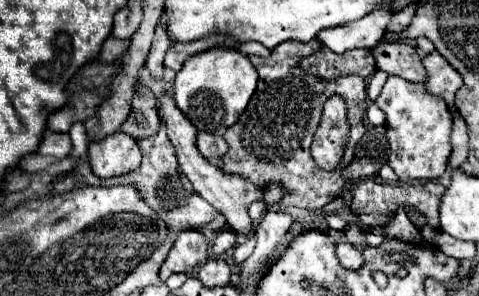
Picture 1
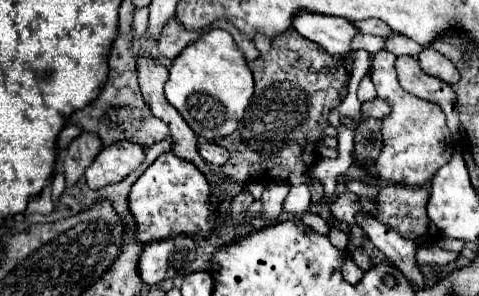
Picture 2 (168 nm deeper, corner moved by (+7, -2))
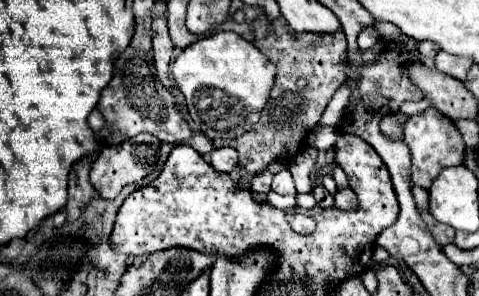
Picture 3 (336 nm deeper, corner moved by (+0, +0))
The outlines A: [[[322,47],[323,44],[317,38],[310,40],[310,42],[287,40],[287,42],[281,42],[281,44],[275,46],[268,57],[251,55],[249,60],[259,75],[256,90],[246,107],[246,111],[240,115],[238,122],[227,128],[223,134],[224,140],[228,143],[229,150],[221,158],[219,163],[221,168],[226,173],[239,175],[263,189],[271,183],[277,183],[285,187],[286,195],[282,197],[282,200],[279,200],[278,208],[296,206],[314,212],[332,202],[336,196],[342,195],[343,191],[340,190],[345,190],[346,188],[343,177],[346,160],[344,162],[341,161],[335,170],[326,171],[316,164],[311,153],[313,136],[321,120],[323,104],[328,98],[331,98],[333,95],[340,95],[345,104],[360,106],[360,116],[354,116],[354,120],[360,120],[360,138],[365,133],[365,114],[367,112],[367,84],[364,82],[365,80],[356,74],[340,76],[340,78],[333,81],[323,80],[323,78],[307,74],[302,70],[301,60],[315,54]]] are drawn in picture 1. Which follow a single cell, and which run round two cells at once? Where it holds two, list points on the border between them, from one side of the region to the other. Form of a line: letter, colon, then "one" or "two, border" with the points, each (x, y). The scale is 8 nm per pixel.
A: one

